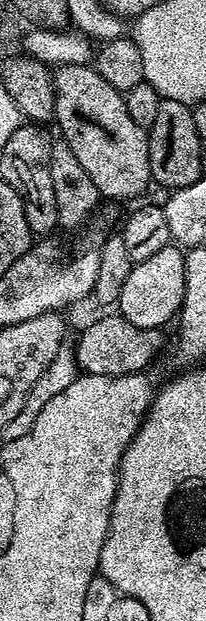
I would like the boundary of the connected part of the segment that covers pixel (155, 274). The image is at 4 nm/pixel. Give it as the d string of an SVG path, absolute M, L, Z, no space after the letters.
M169 246L158 250L158 254L150 254L141 264L133 264L130 270L130 278L126 278L126 283L122 285L122 294L118 301L119 315L126 318L126 322L134 322L134 326L139 328L159 328L163 329L164 324L168 324L177 319L180 307L184 305L184 295L186 294L186 256L179 247Z

